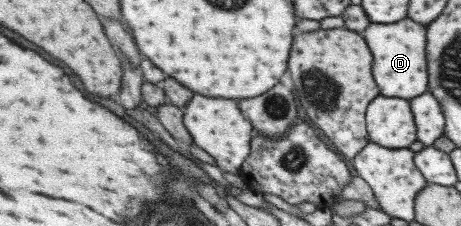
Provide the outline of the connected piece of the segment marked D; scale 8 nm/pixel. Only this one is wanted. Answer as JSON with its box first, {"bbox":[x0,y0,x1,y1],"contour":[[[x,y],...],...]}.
{"bbox":[360,18,428,101],"contour":[[[410,18],[392,23],[369,23],[360,36],[367,42],[373,64],[371,74],[379,88],[381,96],[389,98],[402,98],[409,101],[428,90],[427,86],[427,61],[425,58],[425,28],[413,22]]]}

